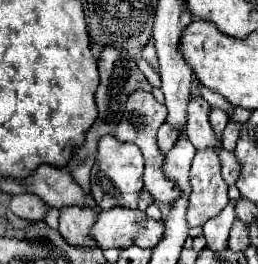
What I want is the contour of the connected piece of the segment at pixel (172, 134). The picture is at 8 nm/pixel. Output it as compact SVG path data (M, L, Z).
M162 124L162 128L158 130L158 146L162 148L162 152L168 152L174 146L174 140L178 140L178 128Z

